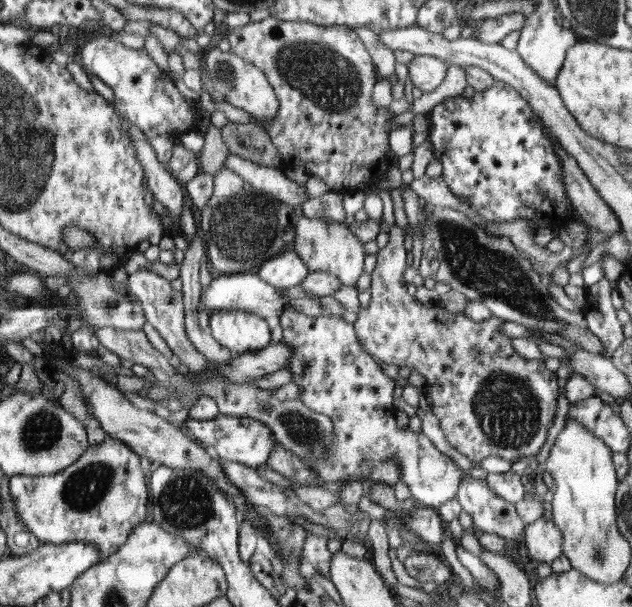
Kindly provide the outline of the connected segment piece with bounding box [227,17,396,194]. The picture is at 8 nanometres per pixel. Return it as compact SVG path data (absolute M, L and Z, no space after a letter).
M267 17L261 22L232 29L227 38L232 52L263 69L275 89L280 110L278 116L267 124L266 131L282 160L292 162L294 167L302 166L307 174L324 179L328 191L352 193L372 188L378 182L378 176L386 168L380 166L380 160L388 150L386 122L396 114L390 108L378 108L372 102L372 86L376 84L372 57L352 28L324 27L307 21L282 21Z

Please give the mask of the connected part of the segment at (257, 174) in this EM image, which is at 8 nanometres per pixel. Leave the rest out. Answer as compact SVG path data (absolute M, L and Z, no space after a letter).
M228 153L226 156L224 167L236 172L254 188L268 192L269 195L276 196L278 200L283 200L284 204L290 204L294 208L304 204L306 200L312 197L308 196L304 185L289 179L288 175L280 168L267 167L265 164L253 160L249 161L232 153Z

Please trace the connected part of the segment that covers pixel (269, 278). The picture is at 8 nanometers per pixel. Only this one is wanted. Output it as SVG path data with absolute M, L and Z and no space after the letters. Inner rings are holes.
M294 250L284 252L284 255L268 261L256 272L262 281L266 281L267 284L278 289L300 285L308 274L309 269Z

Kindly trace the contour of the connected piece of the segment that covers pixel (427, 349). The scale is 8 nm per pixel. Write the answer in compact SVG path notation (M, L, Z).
M394 227L389 235L388 245L377 254L378 262L371 276L372 299L366 310L358 311L354 324L359 343L374 359L399 368L409 367L426 379L427 392L433 402L431 410L438 418L446 440L474 464L479 464L488 456L502 458L511 464L518 458L536 456L546 440L550 422L553 424L554 421L552 418L558 398L556 376L552 374L552 384L548 384L545 362L540 359L527 360L514 351L512 338L500 332L501 321L506 320L492 315L484 322L474 322L465 312L453 314L438 308L436 324L436 312L422 310L422 304L408 294L406 282L402 278L402 272L407 268L404 246L406 232Z

